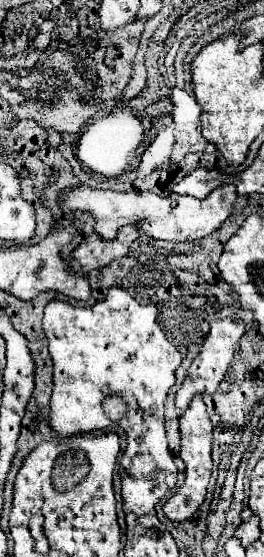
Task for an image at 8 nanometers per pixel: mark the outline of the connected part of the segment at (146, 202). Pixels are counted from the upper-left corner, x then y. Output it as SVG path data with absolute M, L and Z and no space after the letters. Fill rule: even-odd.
M86 185L78 189L70 189L60 197L62 209L64 211L90 211L96 217L96 233L112 241L118 235L118 229L130 223L138 223L142 231L154 239L164 239L164 241L198 241L216 229L228 219L228 215L234 209L234 203L238 199L238 191L234 191L234 185L222 185L214 189L206 199L196 199L188 195L168 195L168 197L158 197L158 195L138 195L138 193L116 193L116 191L98 191L90 189Z

